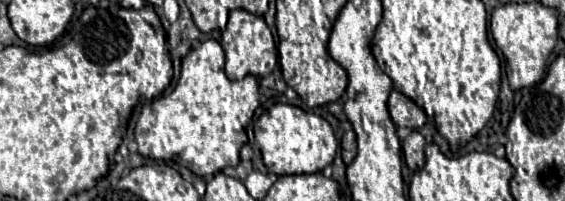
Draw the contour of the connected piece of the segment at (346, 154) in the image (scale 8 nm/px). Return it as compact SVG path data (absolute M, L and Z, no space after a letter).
M346 131L342 137L342 159L346 165L350 165L354 157L356 157L356 135L354 131Z

